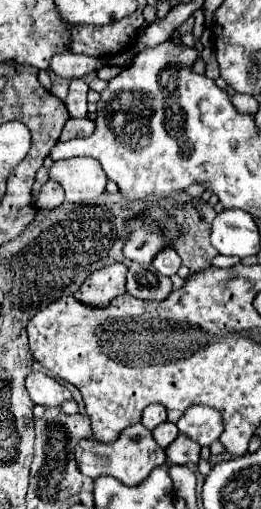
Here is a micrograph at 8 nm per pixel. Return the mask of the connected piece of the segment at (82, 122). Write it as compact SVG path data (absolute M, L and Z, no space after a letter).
M69 119L63 127L61 141L69 141L75 137L89 137L95 131L95 123L91 119Z

